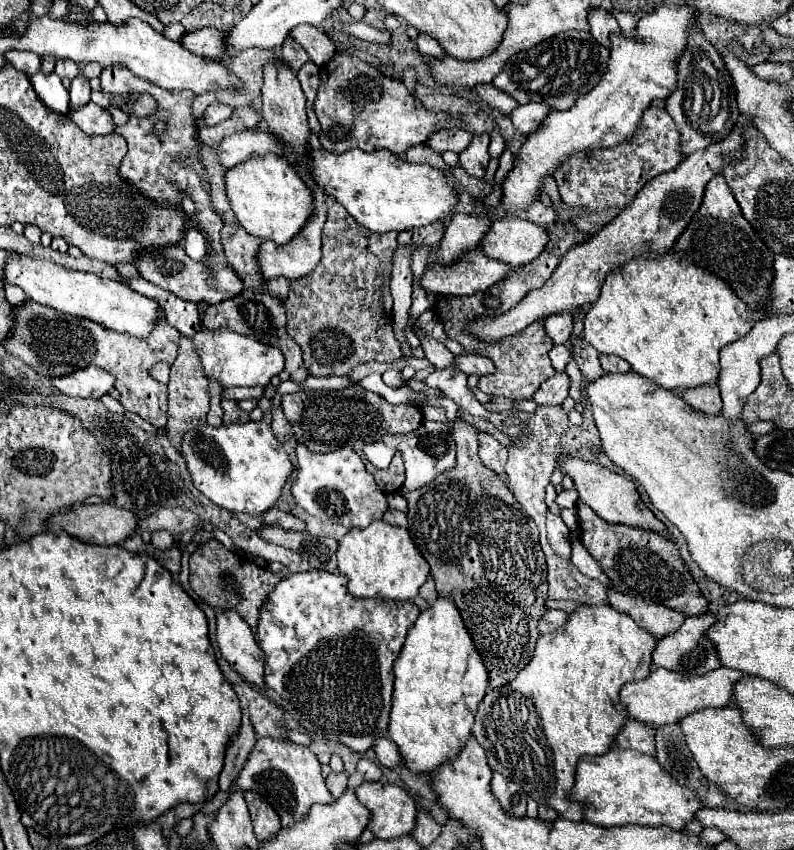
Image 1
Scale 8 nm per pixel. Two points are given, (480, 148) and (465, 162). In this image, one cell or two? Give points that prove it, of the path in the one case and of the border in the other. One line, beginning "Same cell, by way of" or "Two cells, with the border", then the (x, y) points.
Same cell, by way of (470, 155)

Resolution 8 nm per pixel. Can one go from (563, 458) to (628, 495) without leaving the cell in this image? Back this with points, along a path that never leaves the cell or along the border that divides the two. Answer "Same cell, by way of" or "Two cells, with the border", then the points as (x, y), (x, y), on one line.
Same cell, by way of (594, 486)

